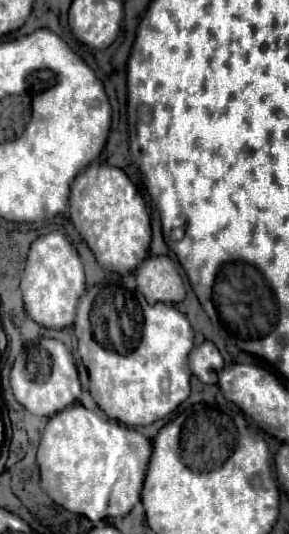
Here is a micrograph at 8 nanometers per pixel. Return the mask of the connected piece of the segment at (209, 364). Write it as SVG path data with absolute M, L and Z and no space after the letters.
M202 342L190 352L190 370L204 384L216 384L218 372L224 368L224 360L212 342Z

